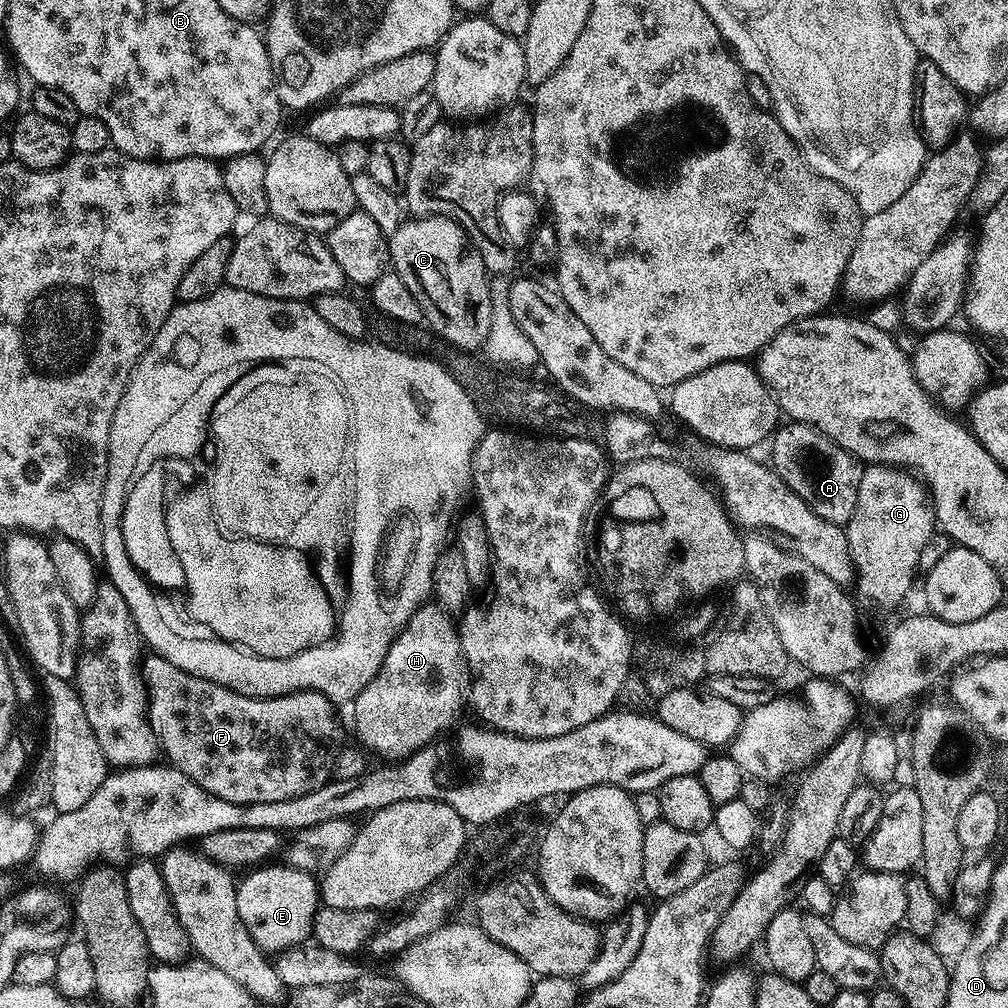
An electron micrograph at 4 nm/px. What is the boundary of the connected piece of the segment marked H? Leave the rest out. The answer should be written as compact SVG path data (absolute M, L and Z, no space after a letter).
M422 604L406 626L394 638L378 674L351 701L352 724L356 727L356 736L369 753L373 752L384 762L399 762L412 756L419 748L443 737L444 732L466 708L466 693L470 688L468 663L464 660L464 651L460 645L458 624L439 604Z

